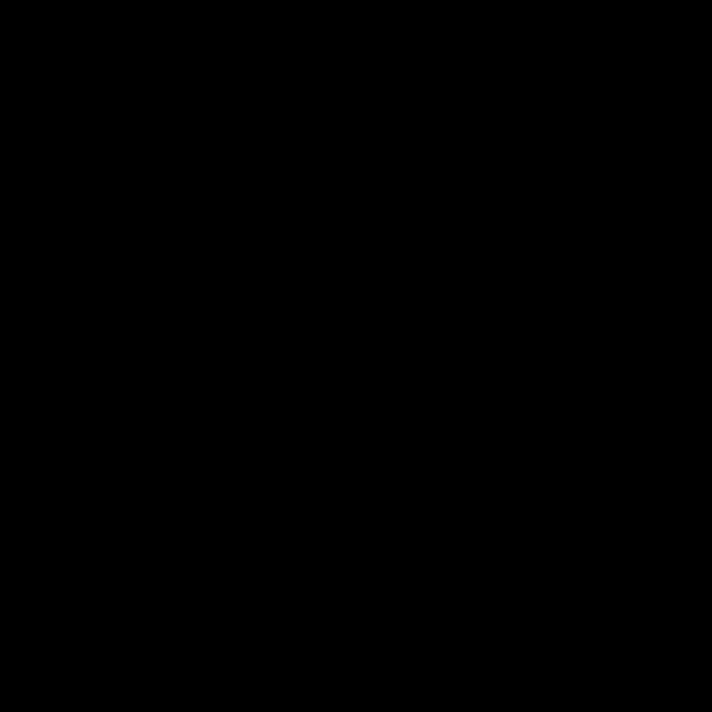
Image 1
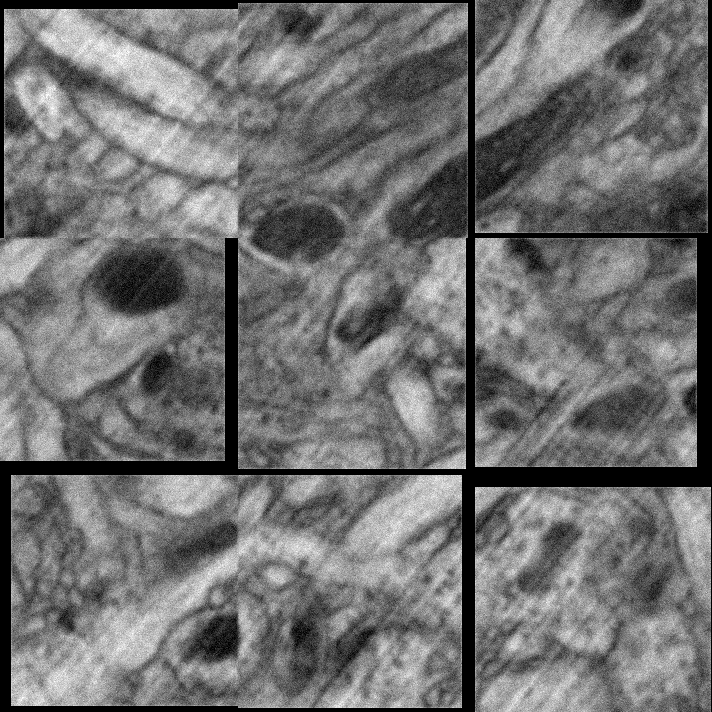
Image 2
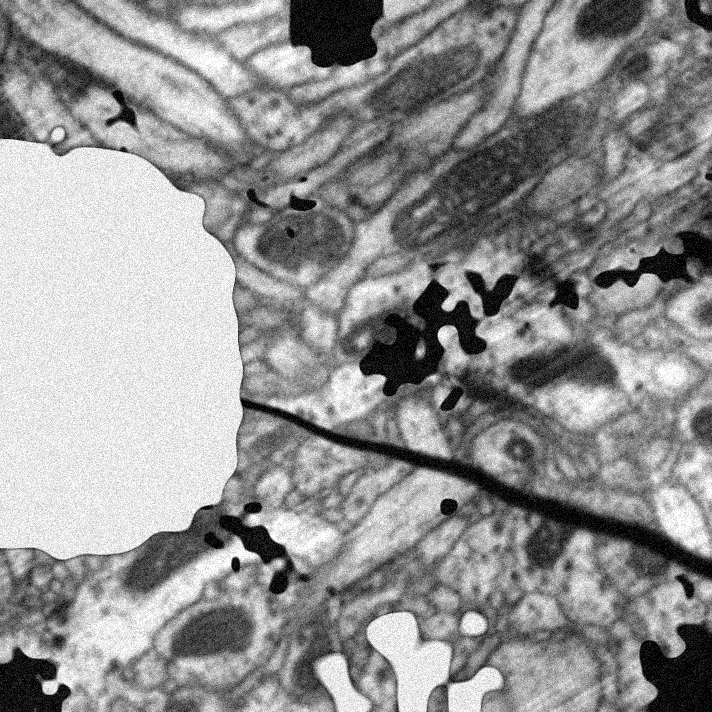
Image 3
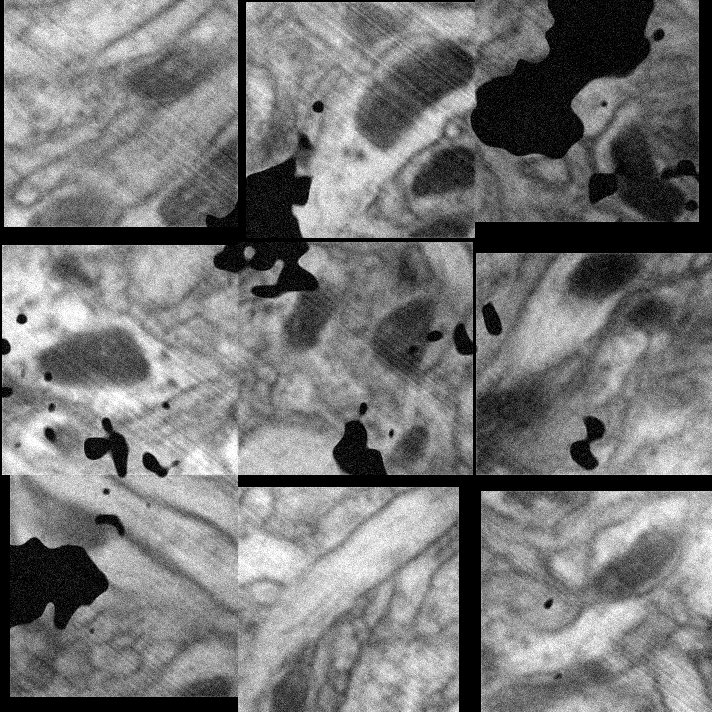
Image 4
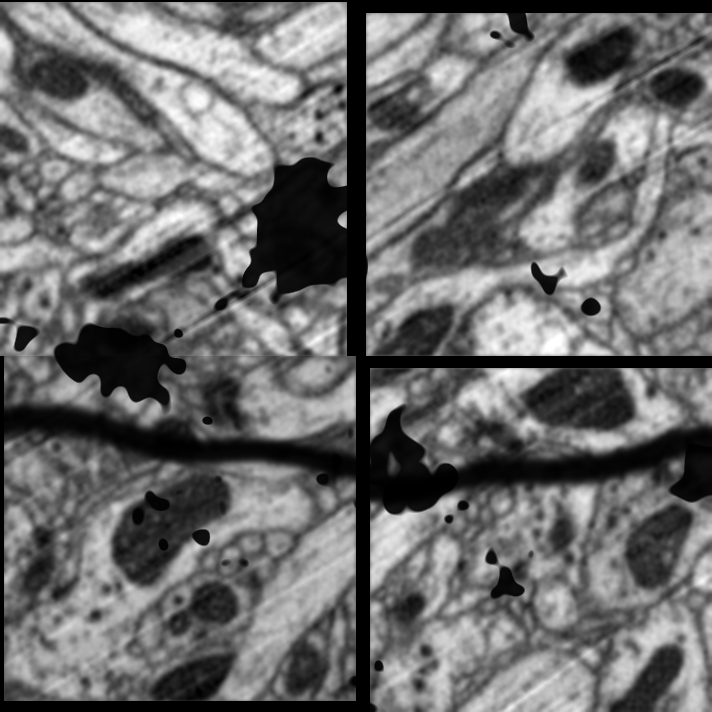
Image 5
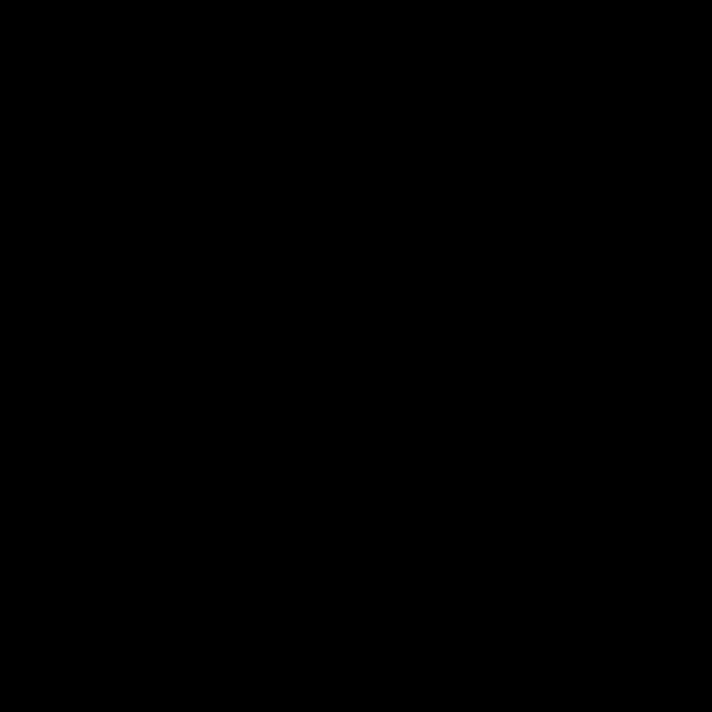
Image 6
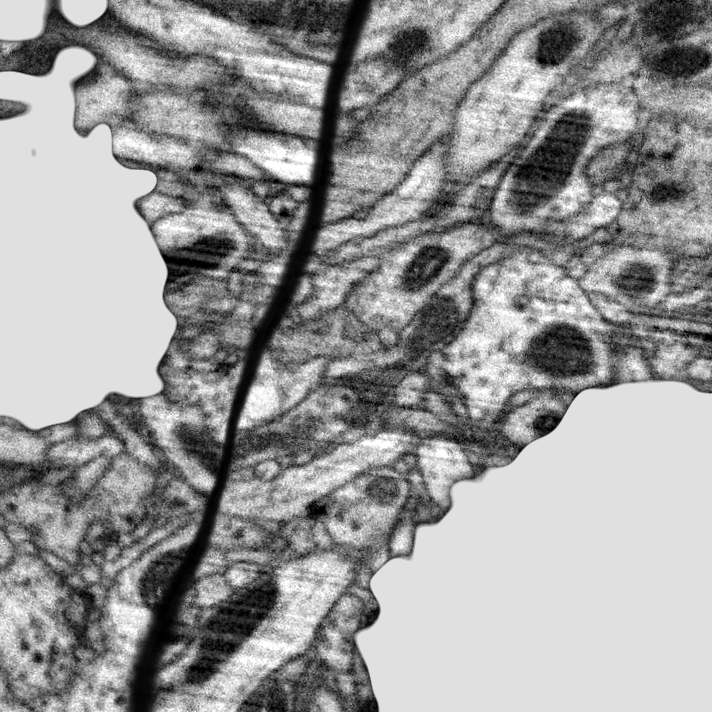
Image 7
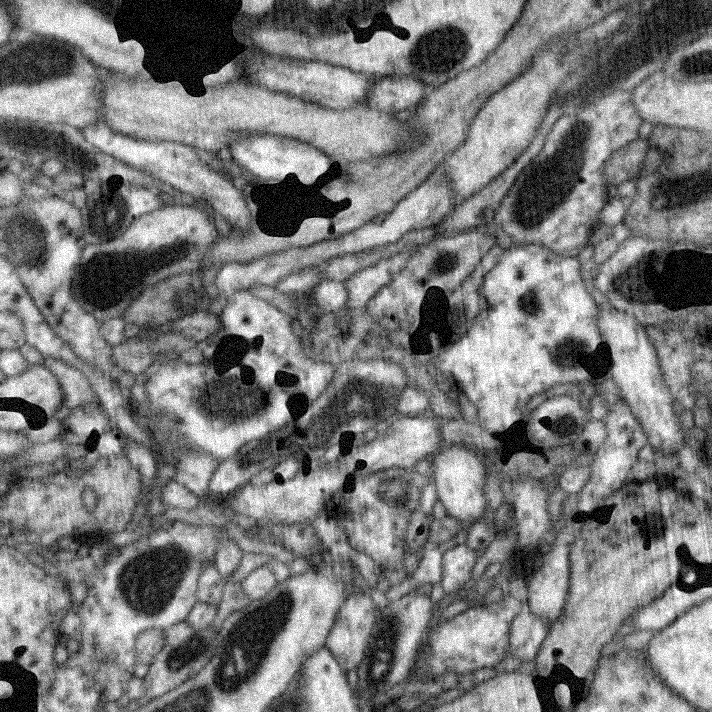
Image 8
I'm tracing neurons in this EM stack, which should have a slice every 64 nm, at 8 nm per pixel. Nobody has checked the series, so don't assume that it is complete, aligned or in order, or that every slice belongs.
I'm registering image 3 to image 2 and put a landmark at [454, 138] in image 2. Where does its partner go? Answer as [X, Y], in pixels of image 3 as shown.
[459, 142]

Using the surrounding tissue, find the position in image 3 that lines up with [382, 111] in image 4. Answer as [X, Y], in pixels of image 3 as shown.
[141, 570]

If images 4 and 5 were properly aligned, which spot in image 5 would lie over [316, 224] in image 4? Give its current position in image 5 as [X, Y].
[74, 664]

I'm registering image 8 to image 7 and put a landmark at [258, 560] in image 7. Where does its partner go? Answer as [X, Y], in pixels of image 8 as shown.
[278, 565]

